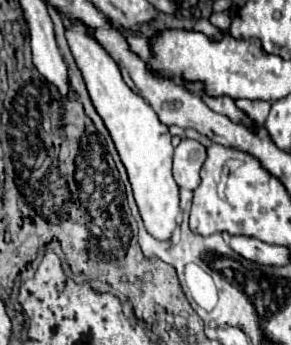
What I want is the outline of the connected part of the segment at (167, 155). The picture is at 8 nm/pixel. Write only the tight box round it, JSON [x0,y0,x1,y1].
[66,19,180,241]

